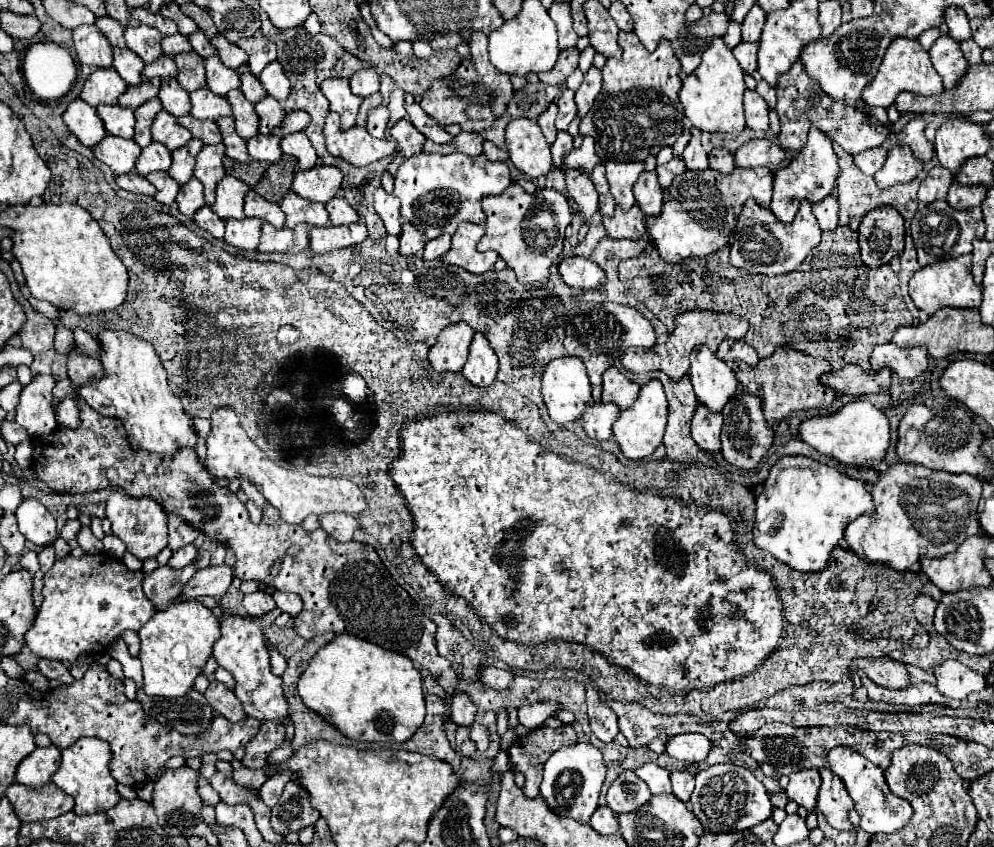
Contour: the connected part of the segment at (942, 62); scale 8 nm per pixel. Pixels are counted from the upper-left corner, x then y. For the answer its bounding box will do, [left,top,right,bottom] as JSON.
[930,34,968,88]

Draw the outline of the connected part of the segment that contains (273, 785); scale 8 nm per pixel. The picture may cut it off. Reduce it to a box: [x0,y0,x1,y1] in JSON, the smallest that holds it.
[260,770,292,806]

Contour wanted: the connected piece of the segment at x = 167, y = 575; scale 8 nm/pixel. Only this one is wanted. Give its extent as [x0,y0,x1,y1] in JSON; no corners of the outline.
[142,566,196,608]

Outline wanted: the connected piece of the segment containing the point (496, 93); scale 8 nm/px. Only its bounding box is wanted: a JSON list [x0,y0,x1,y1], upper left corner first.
[420,30,512,132]

